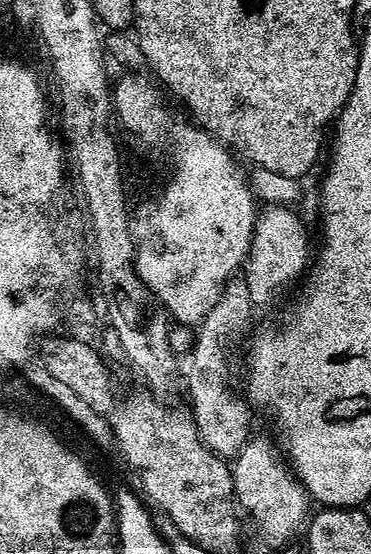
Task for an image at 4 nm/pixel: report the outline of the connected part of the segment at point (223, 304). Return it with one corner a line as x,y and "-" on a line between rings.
236,272
226,281
216,306
212,307
199,324
194,347
187,356
187,363
185,360
182,367
184,387
192,401
190,411
197,424
198,434
209,449
223,459
236,457
252,433
253,408
243,396
236,397
232,375
236,341
247,336
252,312
254,306
246,274

